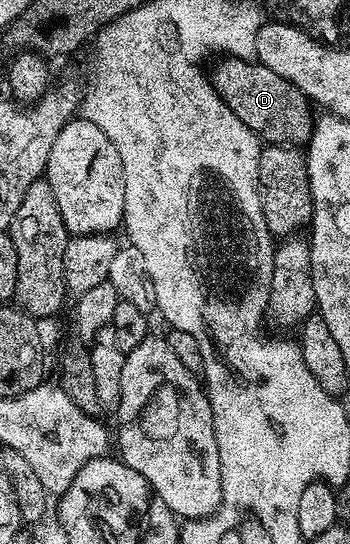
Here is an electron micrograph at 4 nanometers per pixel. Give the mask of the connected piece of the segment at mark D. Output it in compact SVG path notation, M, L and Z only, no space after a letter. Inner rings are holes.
M223 56L214 61L215 69L209 72L217 94L230 104L234 114L253 130L260 141L268 145L303 146L311 139L313 105L305 93L297 90L281 74L273 74L269 66L238 56Z

